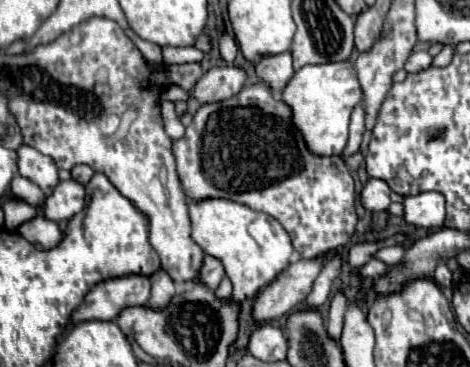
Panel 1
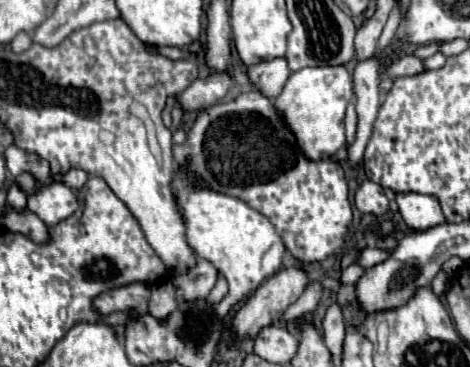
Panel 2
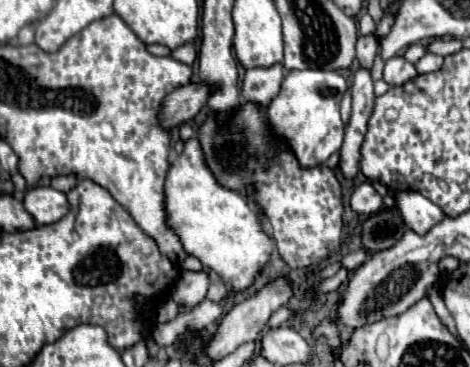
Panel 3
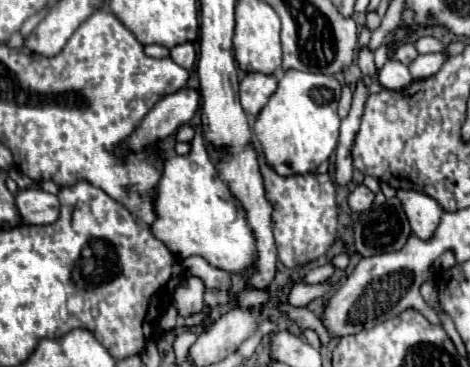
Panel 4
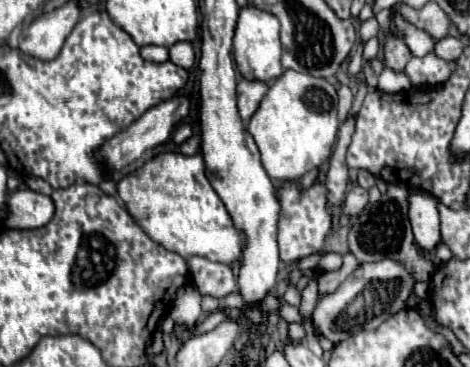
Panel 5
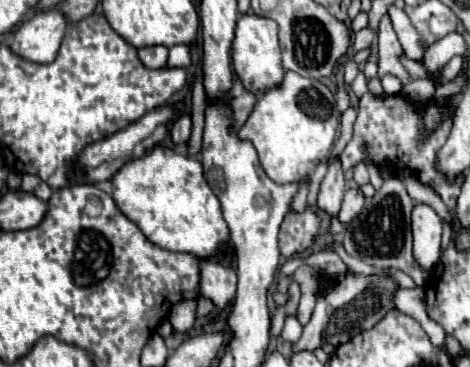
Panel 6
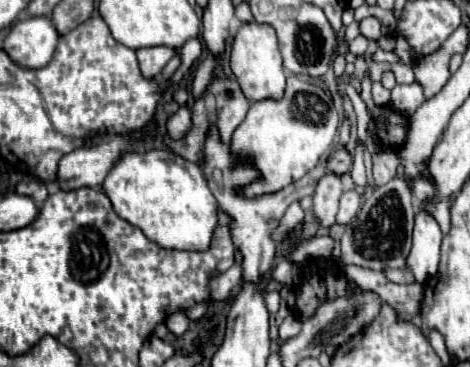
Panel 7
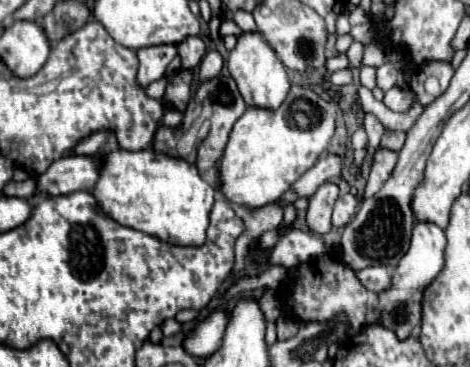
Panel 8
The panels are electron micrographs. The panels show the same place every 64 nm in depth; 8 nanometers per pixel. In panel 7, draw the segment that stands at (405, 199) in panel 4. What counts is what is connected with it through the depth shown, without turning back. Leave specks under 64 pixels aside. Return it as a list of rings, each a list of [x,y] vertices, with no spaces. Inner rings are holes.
[[[424,210],[416,214],[416,226],[412,236],[412,250],[406,258],[406,268],[418,284],[424,284],[438,272],[442,246],[442,230],[432,216]]]

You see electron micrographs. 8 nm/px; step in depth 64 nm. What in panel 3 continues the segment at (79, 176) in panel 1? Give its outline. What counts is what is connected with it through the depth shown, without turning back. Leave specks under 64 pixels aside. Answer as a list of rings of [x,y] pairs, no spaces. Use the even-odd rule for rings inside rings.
[[[58,176],[58,178],[52,178],[50,180],[50,186],[54,190],[60,190],[60,192],[68,192],[74,184],[76,184],[76,178],[74,176]]]

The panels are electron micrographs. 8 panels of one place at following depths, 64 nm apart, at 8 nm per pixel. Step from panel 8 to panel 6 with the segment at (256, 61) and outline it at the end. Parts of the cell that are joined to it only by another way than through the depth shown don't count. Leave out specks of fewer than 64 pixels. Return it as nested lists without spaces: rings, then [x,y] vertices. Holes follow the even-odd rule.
[[[254,14],[240,16],[236,26],[236,38],[232,42],[232,70],[242,80],[244,88],[256,96],[282,86],[284,68],[282,68],[282,56],[278,46],[278,28],[274,20],[260,18]]]

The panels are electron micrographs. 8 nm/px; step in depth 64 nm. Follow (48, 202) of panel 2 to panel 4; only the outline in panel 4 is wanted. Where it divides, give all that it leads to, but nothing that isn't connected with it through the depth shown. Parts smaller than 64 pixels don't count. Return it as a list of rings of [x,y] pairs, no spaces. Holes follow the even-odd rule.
[[[26,188],[16,194],[16,208],[26,226],[52,224],[60,214],[60,204],[54,194],[40,188]]]

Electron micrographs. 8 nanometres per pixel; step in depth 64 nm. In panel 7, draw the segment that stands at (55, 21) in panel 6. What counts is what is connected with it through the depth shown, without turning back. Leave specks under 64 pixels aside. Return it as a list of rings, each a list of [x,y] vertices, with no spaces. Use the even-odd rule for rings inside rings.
[[[26,18],[18,20],[8,36],[4,38],[2,50],[10,60],[26,70],[44,68],[58,44],[58,32],[52,28],[50,20],[44,18]]]

